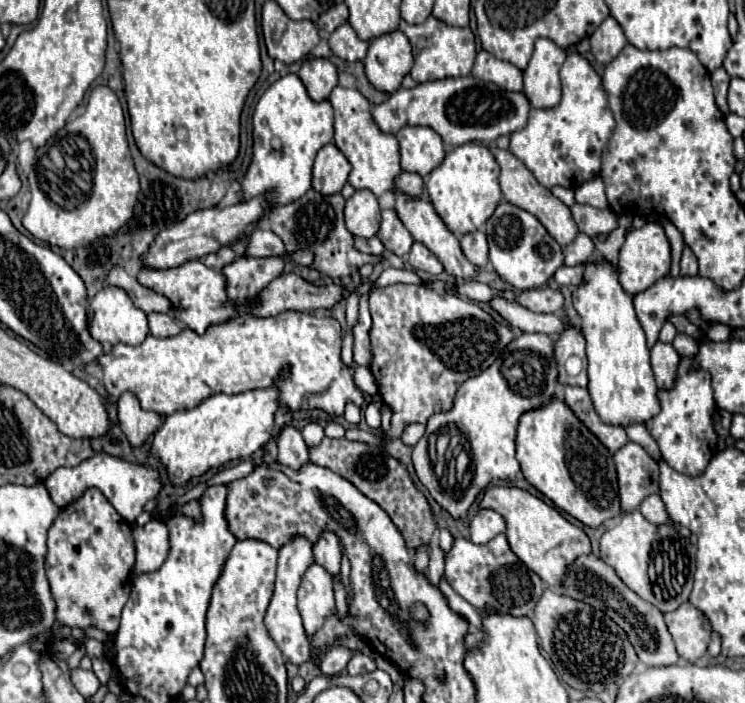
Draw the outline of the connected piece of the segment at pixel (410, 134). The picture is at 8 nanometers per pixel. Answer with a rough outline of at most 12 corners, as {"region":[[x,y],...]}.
{"region":[[431,128],[397,132],[401,168],[427,176],[443,162],[443,140]]}

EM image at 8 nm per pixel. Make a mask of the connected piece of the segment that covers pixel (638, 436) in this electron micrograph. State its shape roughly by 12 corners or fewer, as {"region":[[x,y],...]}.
{"region":[[629,426],[627,436],[661,462],[655,440],[643,426]]}

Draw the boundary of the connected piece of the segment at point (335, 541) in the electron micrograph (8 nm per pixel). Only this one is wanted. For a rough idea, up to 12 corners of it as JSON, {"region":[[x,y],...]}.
{"region":[[325,530],[313,544],[315,562],[339,574],[339,538]]}

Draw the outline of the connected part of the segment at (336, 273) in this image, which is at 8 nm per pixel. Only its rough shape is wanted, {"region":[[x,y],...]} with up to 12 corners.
{"region":[[309,190],[269,212],[289,254],[309,250],[313,270],[351,276],[363,254],[343,222],[345,198]]}

